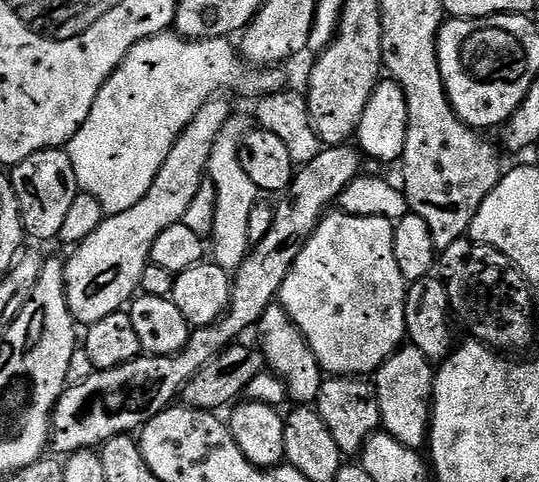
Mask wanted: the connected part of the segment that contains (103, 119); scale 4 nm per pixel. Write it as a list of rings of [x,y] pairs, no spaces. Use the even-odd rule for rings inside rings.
[[[164,32],[152,38],[141,40],[127,53],[125,60],[113,72],[113,76],[109,76],[109,80],[105,80],[101,92],[97,92],[97,100],[93,100],[93,108],[89,112],[89,116],[85,116],[85,124],[81,124],[77,136],[73,136],[73,140],[68,142],[65,147],[67,154],[73,160],[73,172],[77,172],[77,184],[80,191],[93,196],[93,200],[97,200],[97,204],[101,204],[104,215],[120,214],[129,208],[133,208],[133,204],[137,204],[137,200],[141,200],[145,196],[145,192],[149,192],[149,188],[153,188],[153,184],[157,180],[157,172],[161,172],[161,164],[165,164],[165,156],[169,156],[175,139],[181,136],[181,132],[191,123],[193,116],[197,116],[197,112],[201,112],[201,108],[206,102],[210,102],[212,98],[224,93],[222,90],[236,90],[237,93],[251,98],[250,100],[258,100],[267,97],[268,94],[279,94],[288,89],[289,82],[287,82],[287,74],[283,71],[283,68],[267,68],[262,72],[252,72],[245,68],[245,63],[236,43],[234,46],[231,42],[234,41],[230,37],[192,40],[175,32]]]

